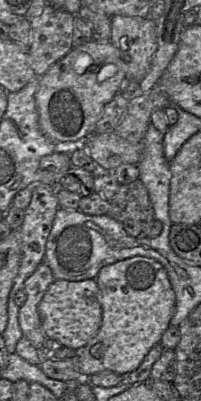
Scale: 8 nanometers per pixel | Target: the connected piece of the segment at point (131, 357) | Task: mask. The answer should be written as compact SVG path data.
M134 256L104 266L95 280L99 290L102 320L99 330L86 346L73 349L77 352L81 376L90 377L102 371L111 371L119 375L129 374L141 365L151 348L160 343L162 335L171 325L175 312L176 294L164 266L157 260L144 256Z

